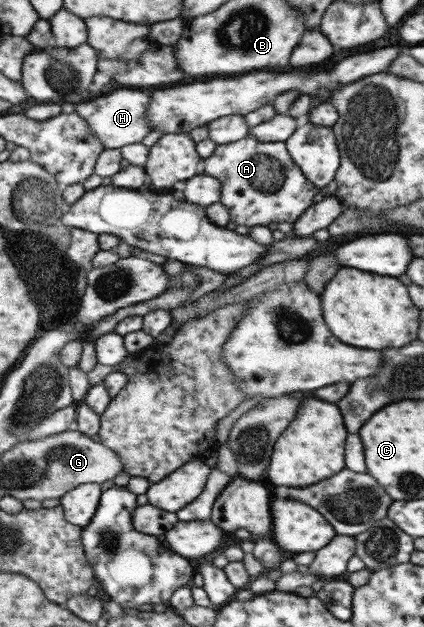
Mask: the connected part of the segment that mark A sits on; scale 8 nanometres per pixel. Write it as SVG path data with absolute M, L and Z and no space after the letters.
M246 136L240 141L217 145L211 156L203 160L204 174L216 178L222 184L220 202L227 208L229 218L235 225L267 226L270 222L293 223L304 210L313 204L312 196L318 192L300 172L285 150L284 142L258 142L254 136Z

